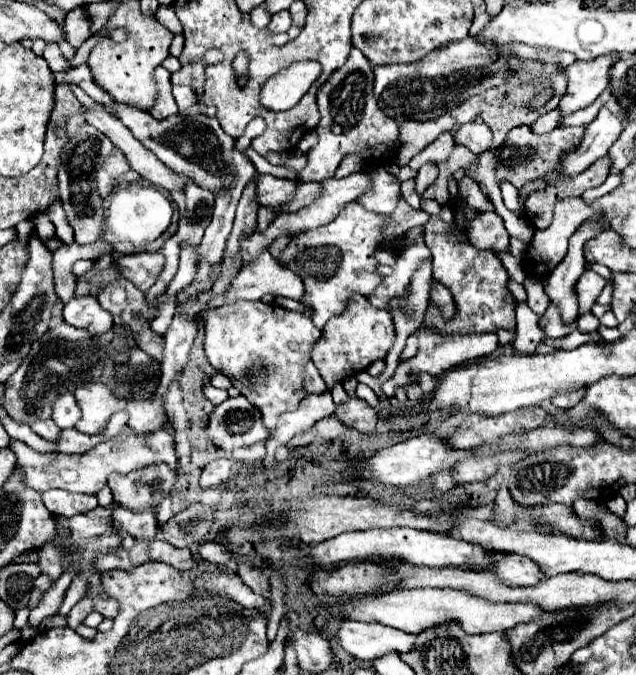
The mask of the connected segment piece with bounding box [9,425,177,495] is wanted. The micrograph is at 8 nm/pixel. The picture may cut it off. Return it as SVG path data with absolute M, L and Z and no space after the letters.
M129 425L121 429L119 435L103 441L101 445L93 447L91 451L83 455L63 455L63 453L37 453L23 441L11 441L11 449L17 453L17 461L23 471L23 483L39 493L47 489L65 489L71 493L87 493L97 495L107 485L107 475L113 471L129 473L133 469L151 465L151 463L167 463L173 471L177 469L177 453L175 453L175 437L173 429L167 429L169 425L161 427L159 431L137 435Z

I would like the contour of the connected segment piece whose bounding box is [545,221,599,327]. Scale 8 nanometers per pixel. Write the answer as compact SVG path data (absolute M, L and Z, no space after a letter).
M593 221L583 223L583 227L569 241L569 255L563 259L563 263L559 263L553 275L545 279L545 291L551 297L551 303L557 307L565 327L575 325L579 319L575 285L581 273L585 271L585 263L587 263L583 259L583 245L585 241L593 239L599 233L599 229L595 227L597 225L593 225Z

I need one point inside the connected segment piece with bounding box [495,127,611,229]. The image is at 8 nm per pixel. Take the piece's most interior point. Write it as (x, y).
(525, 156)

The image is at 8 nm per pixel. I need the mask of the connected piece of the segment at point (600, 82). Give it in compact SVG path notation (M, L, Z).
M603 55L593 61L575 61L571 67L567 67L567 93L563 95L559 109L563 115L575 113L579 109L585 109L591 105L603 91L609 87L611 79L611 67L619 61L619 55Z

